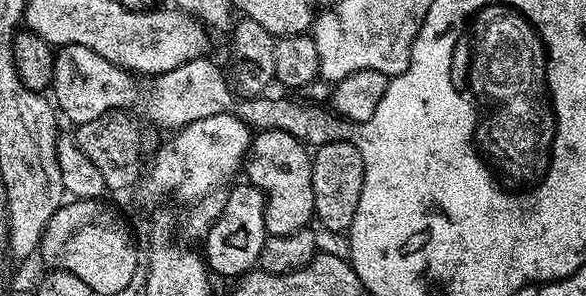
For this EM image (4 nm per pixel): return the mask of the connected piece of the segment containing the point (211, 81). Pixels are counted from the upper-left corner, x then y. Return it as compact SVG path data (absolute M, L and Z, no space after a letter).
M70 44L69 46L61 46L59 49L55 51L56 59L54 60L54 76L52 77L52 93L54 92L54 102L59 110L59 113L64 117L64 115L72 121L73 125L80 125L82 123L86 123L89 120L96 120L98 116L104 114L106 111L110 111L112 109L122 109L126 112L132 113L137 117L142 118L144 116L146 119L150 120L152 123L162 126L164 128L170 128L169 130L177 130L184 127L188 123L192 123L194 120L202 120L206 119L208 116L212 115L220 115L220 114L235 114L239 119L242 119L243 122L247 123L253 129L257 131L261 130L284 130L290 132L296 139L303 142L305 145L308 145L312 148L318 148L324 143L333 142L333 141L349 141L354 134L353 125L347 119L343 119L339 116L335 116L331 111L325 110L322 108L318 108L316 106L308 106L306 104L300 104L298 102L290 102L286 98L270 98L268 94L261 94L256 97L243 97L240 101L235 96L233 89L231 88L230 82L228 86L228 82L224 79L224 74L219 70L218 67L215 66L214 63L211 62L211 57L205 56L202 58L195 58L194 60L190 60L186 64L182 64L178 68L174 68L173 70L168 70L165 74L157 74L151 80L136 80L140 82L132 82L133 75L129 73L127 70L123 70L121 66L116 66L110 60L106 60L102 56L98 56L98 52L94 52L90 48L86 48L82 44Z

